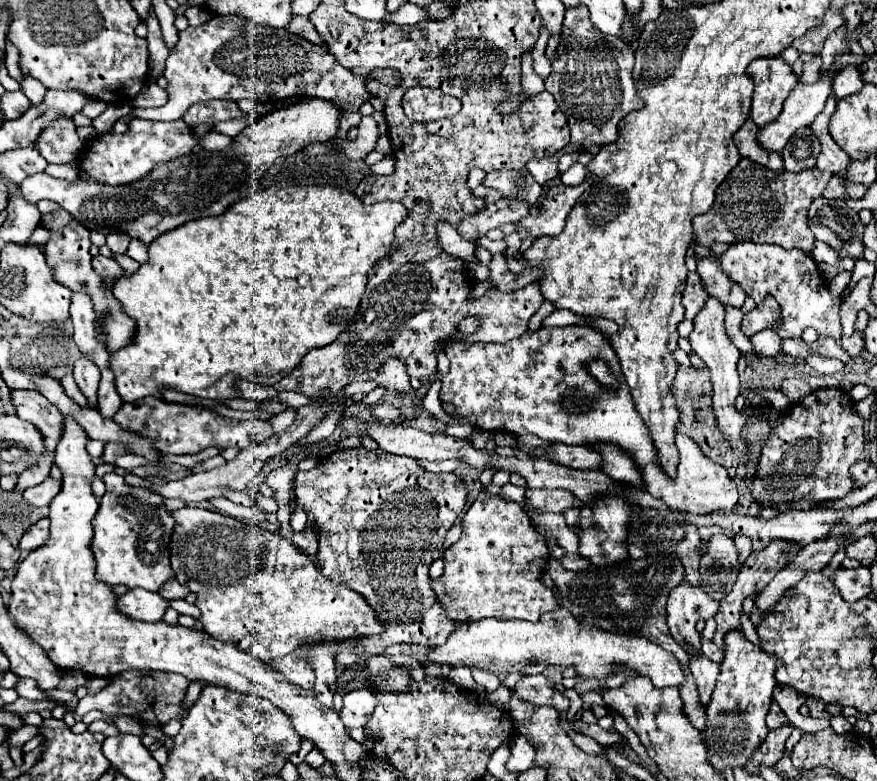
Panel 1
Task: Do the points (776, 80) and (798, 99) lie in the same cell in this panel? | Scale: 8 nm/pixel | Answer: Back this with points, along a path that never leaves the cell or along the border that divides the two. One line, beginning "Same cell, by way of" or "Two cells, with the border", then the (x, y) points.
Two cells, with the border (760, 129), (777, 120), (779, 114), (782, 114), (784, 103), (787, 101), (789, 94), (800, 81)

